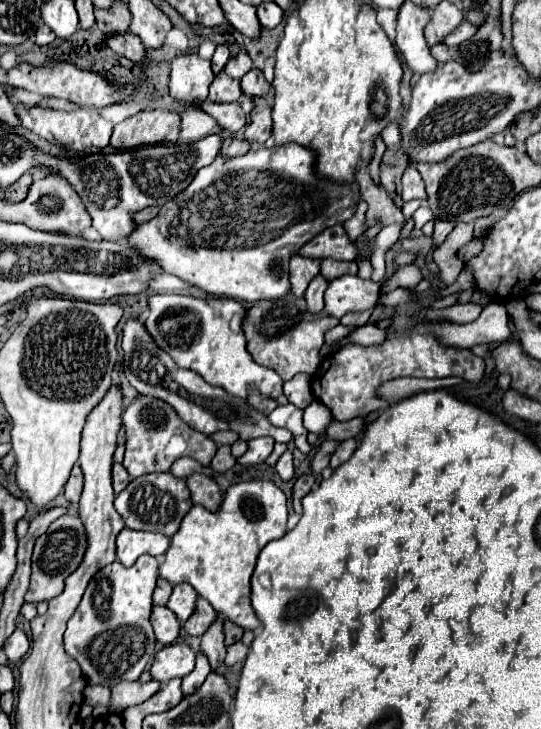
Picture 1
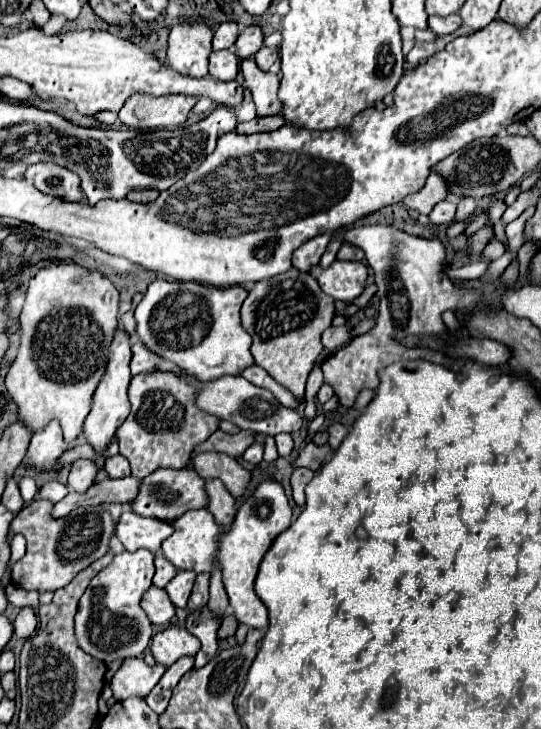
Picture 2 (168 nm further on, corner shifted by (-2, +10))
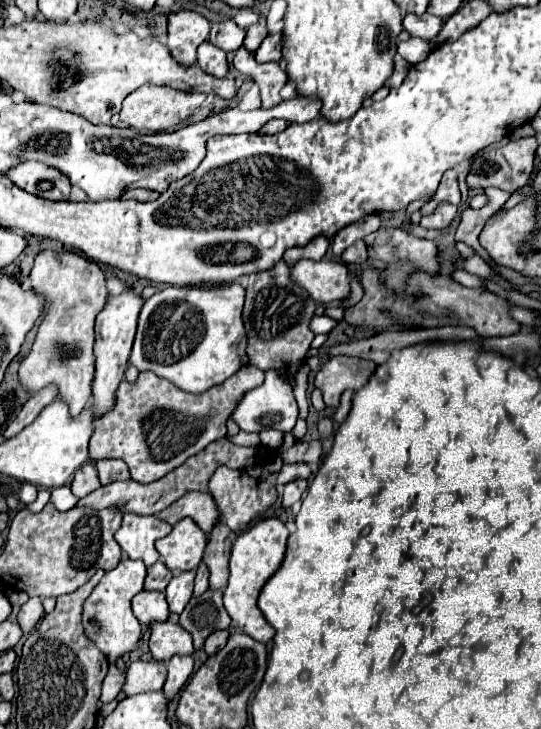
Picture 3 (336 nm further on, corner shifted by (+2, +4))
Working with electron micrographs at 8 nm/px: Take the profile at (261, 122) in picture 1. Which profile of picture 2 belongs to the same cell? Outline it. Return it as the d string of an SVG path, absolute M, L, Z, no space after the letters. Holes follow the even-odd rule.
M251 58L241 62L241 72L245 76L247 88L253 94L253 102L257 106L257 116L281 114L281 102L277 98L277 90L279 90L277 74L261 72Z

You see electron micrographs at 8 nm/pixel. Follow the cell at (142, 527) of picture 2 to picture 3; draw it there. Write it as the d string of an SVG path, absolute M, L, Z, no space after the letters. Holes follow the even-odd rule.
M125 514L123 524L115 534L117 544L128 558L143 560L145 566L151 566L159 560L159 552L155 550L155 540L167 536L171 526L157 516L139 516Z

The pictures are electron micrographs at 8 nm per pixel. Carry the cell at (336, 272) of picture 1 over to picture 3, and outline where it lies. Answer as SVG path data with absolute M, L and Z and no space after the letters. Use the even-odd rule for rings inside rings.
M357 240L355 244L351 244L351 248L347 248L341 254L341 260L347 264L365 264L367 262L367 246L363 240Z

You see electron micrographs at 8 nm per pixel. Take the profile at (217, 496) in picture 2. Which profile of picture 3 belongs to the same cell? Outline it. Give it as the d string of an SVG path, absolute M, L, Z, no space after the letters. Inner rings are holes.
M219 522L207 542L205 548L205 556L203 562L209 566L211 572L211 590L223 590L227 586L227 578L229 578L229 550L231 550L231 530Z

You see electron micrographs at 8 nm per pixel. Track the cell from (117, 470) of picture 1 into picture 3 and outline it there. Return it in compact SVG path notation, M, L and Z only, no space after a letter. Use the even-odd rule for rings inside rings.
M99 460L95 462L97 472L99 472L99 480L101 484L111 484L117 480L127 480L129 476L129 468L123 460Z

